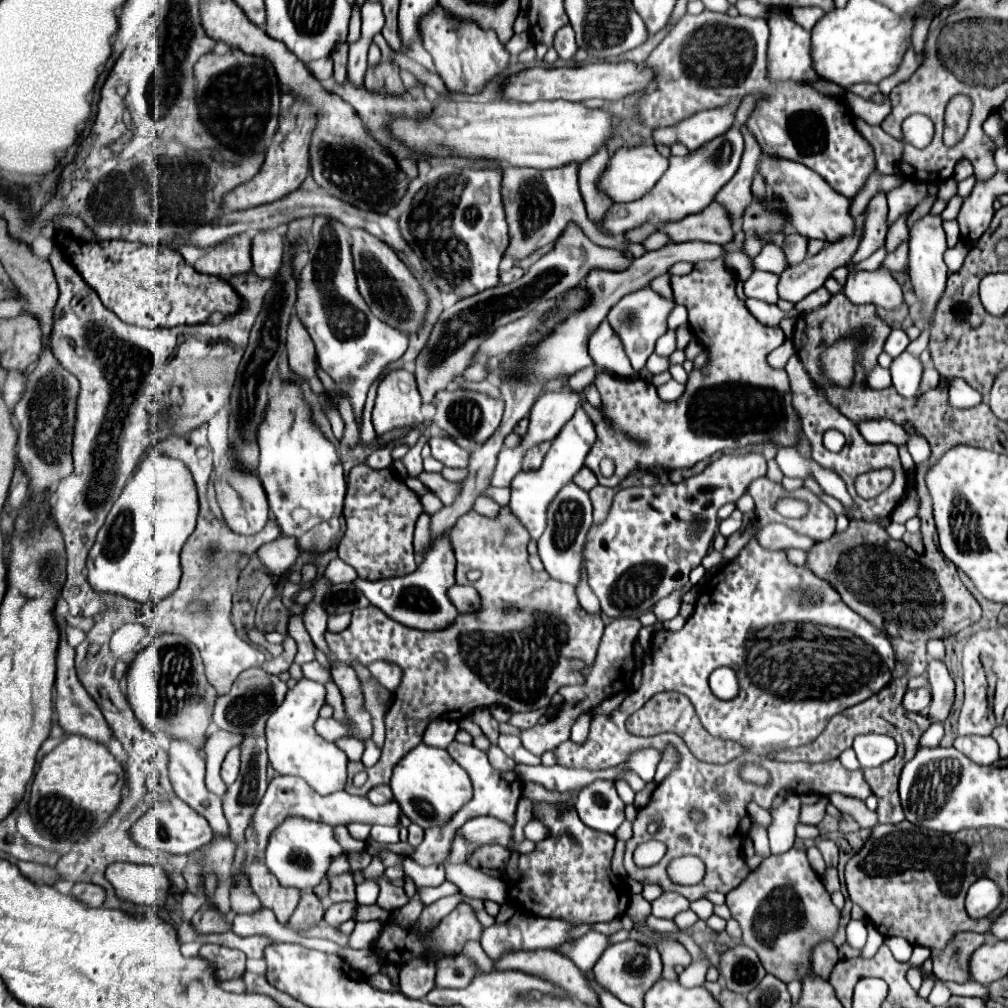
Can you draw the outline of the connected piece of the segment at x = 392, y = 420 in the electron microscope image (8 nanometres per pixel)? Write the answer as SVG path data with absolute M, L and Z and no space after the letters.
M408 370L390 372L378 386L376 406L372 412L372 424L378 436L384 436L396 428L420 428L422 398L416 386L416 378Z

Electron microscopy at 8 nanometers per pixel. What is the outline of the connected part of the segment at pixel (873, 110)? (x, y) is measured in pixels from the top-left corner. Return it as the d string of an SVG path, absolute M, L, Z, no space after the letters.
M848 92L846 102L848 102L850 110L854 112L854 116L860 116L868 124L880 124L884 120L884 116L888 116L892 112L888 98L878 104L878 102L870 102L870 100L864 100L864 98Z

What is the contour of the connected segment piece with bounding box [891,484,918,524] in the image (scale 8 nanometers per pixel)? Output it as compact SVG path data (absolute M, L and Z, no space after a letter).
M915 484L907 490L905 497L891 514L892 522L905 524L907 520L915 517L918 512Z

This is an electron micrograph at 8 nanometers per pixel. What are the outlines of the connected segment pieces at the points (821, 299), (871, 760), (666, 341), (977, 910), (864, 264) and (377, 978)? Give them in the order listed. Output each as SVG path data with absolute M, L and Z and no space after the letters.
M818 288L816 292L812 292L812 294L808 294L804 300L800 300L800 302L796 304L796 310L798 310L800 314L802 314L802 312L810 312L810 310L816 310L816 308L824 306L826 300L830 300L828 290L826 290L826 288Z
M864 734L854 740L854 752L860 762L860 768L876 768L894 758L896 742L890 736Z
M668 330L658 342L656 342L656 354L660 356L670 356L676 348L676 334L672 330Z
M990 878L976 880L966 896L966 912L972 918L986 918L990 916L1002 900L1000 886Z
M886 246L878 248L870 258L862 260L856 268L858 268L858 270L876 270L876 268L882 264L882 260L884 260L884 258L886 258Z
M382 972L372 974L368 980L372 980L372 986L374 986L374 988L380 988L380 990L384 990L384 992L392 992L392 990L394 990L392 980L390 980L386 974L382 974Z

